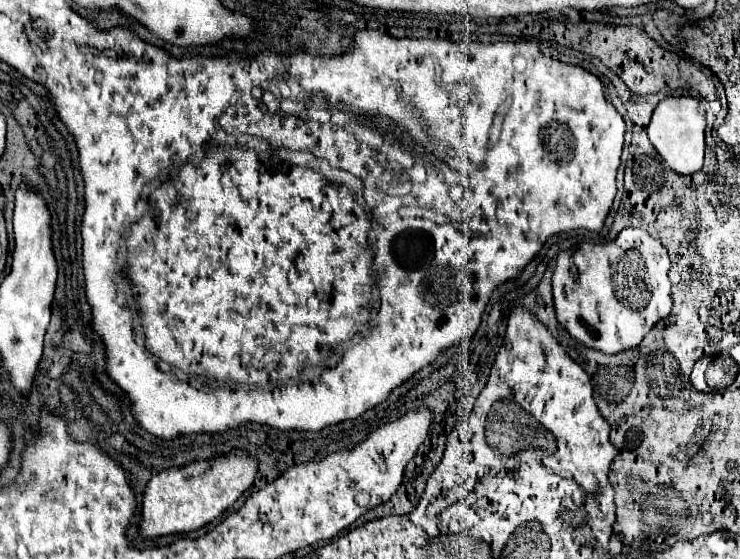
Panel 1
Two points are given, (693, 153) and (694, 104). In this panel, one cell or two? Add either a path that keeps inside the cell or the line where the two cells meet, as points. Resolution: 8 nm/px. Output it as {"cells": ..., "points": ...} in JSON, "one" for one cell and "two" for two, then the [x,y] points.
{"cells":"one","points":[[692,129]]}

